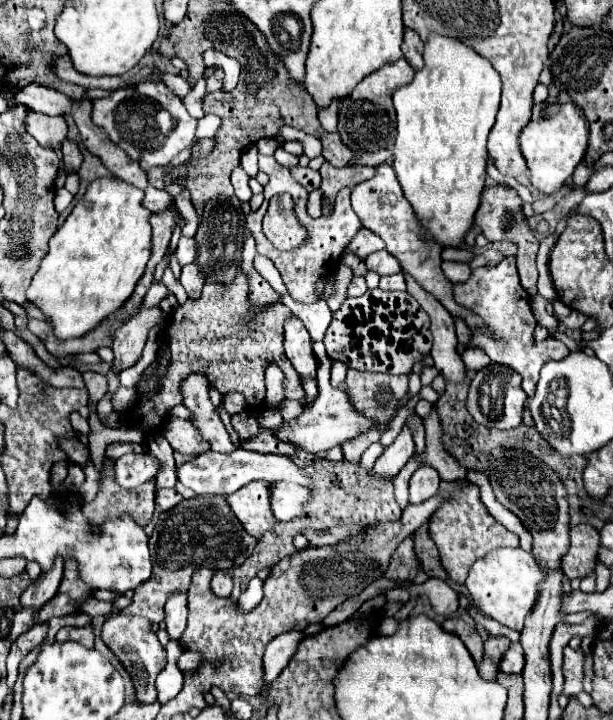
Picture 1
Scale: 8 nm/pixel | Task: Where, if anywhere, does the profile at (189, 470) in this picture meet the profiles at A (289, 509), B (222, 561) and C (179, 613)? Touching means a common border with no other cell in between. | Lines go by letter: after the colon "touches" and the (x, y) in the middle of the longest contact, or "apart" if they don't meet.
A: touches (290, 482)
B: touches (210, 494)
C: apart

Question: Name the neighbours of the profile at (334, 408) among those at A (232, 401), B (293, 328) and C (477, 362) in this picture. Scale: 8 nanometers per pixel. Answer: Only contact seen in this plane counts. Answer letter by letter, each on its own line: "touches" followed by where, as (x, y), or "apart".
A: apart
B: touches (316, 358)
C: apart

